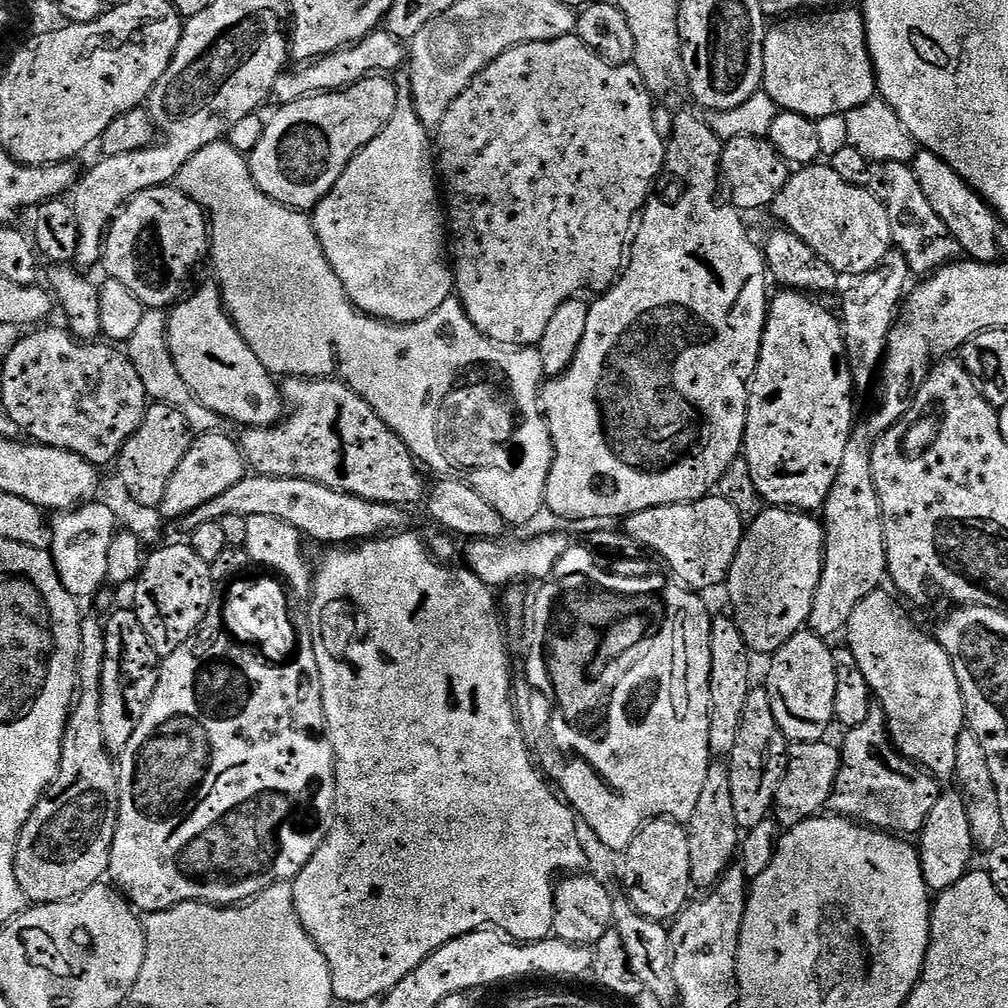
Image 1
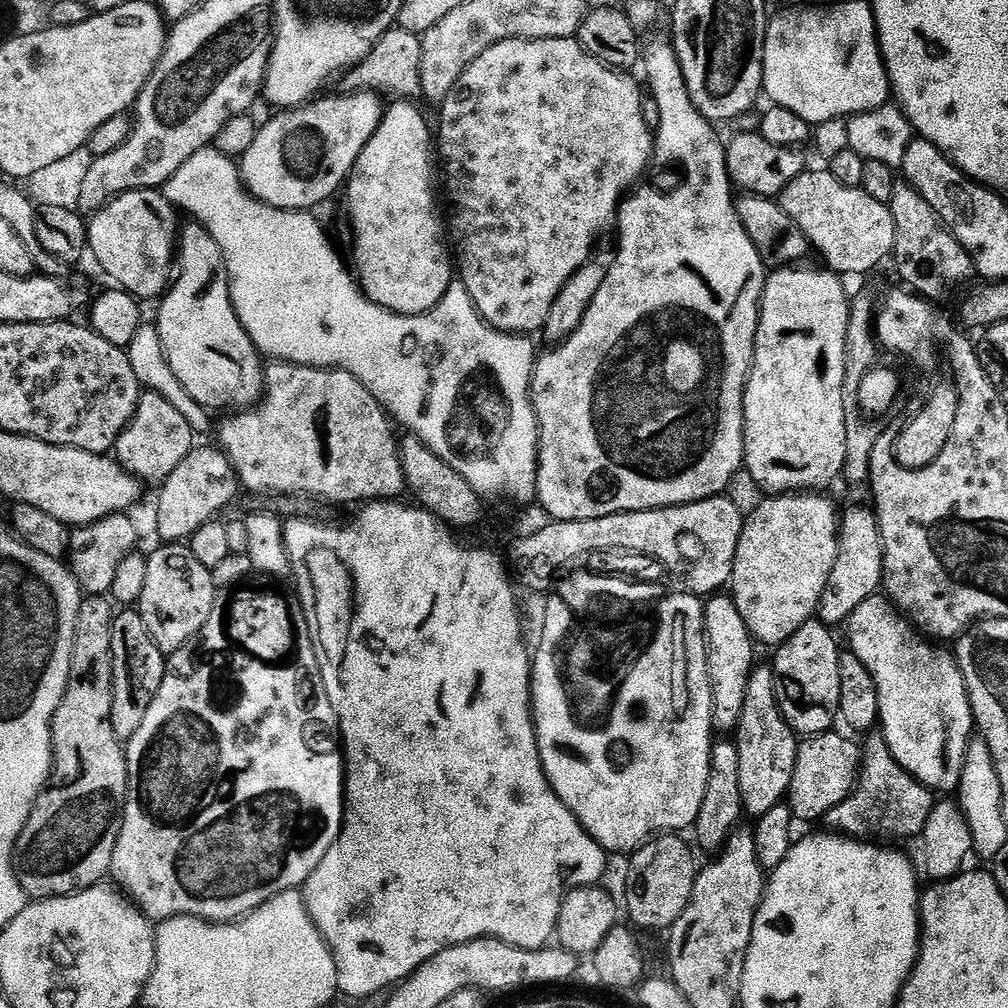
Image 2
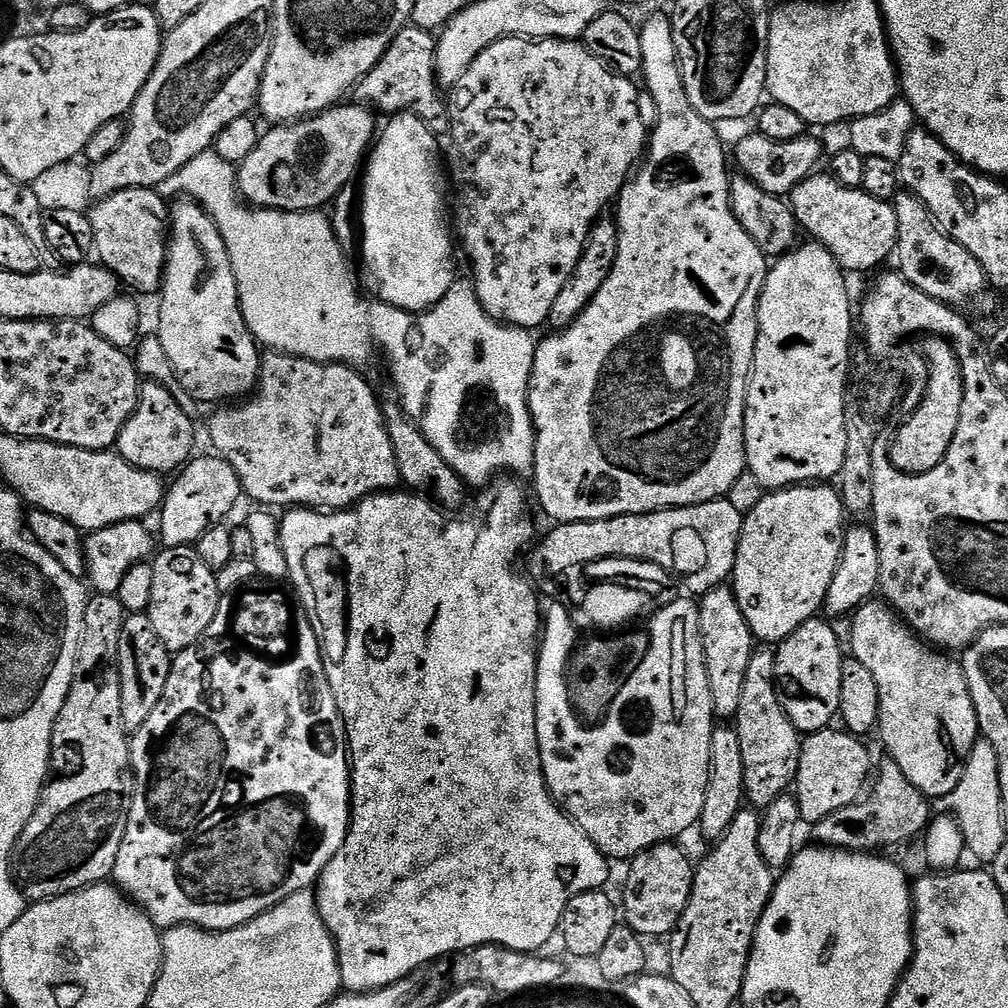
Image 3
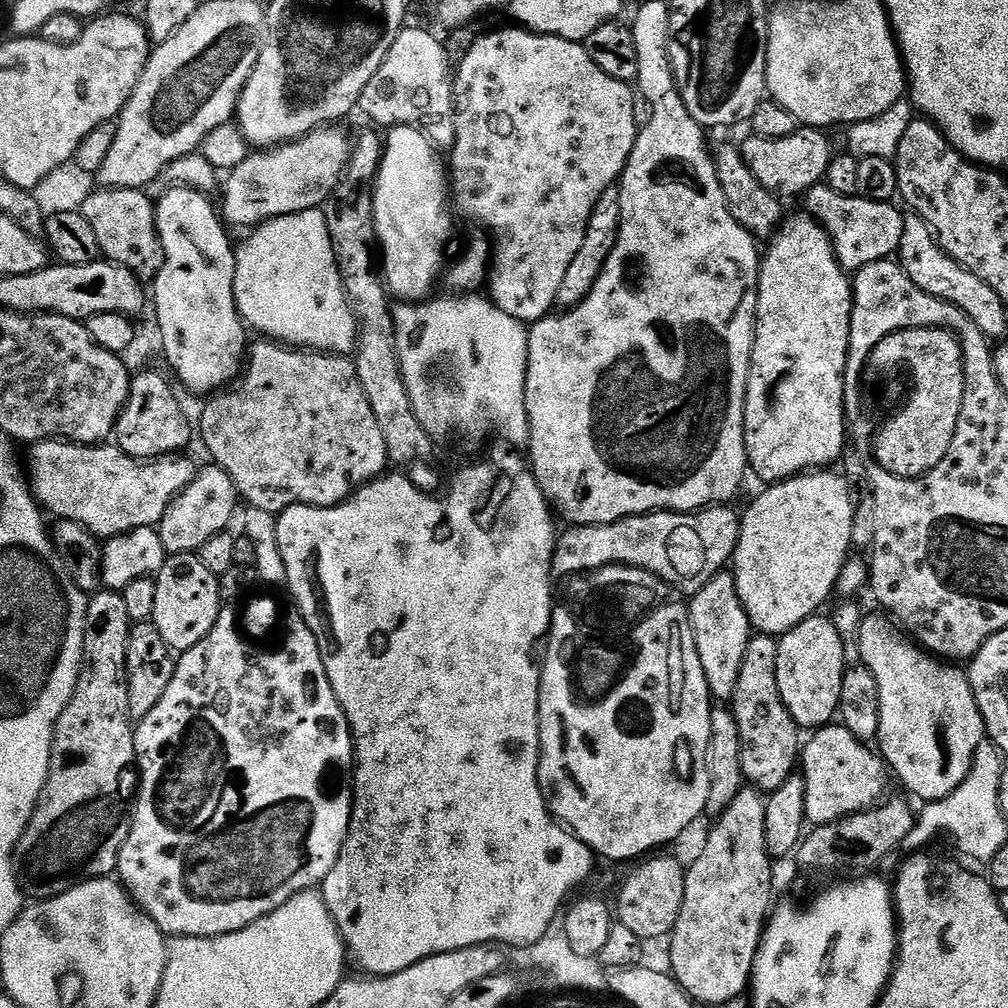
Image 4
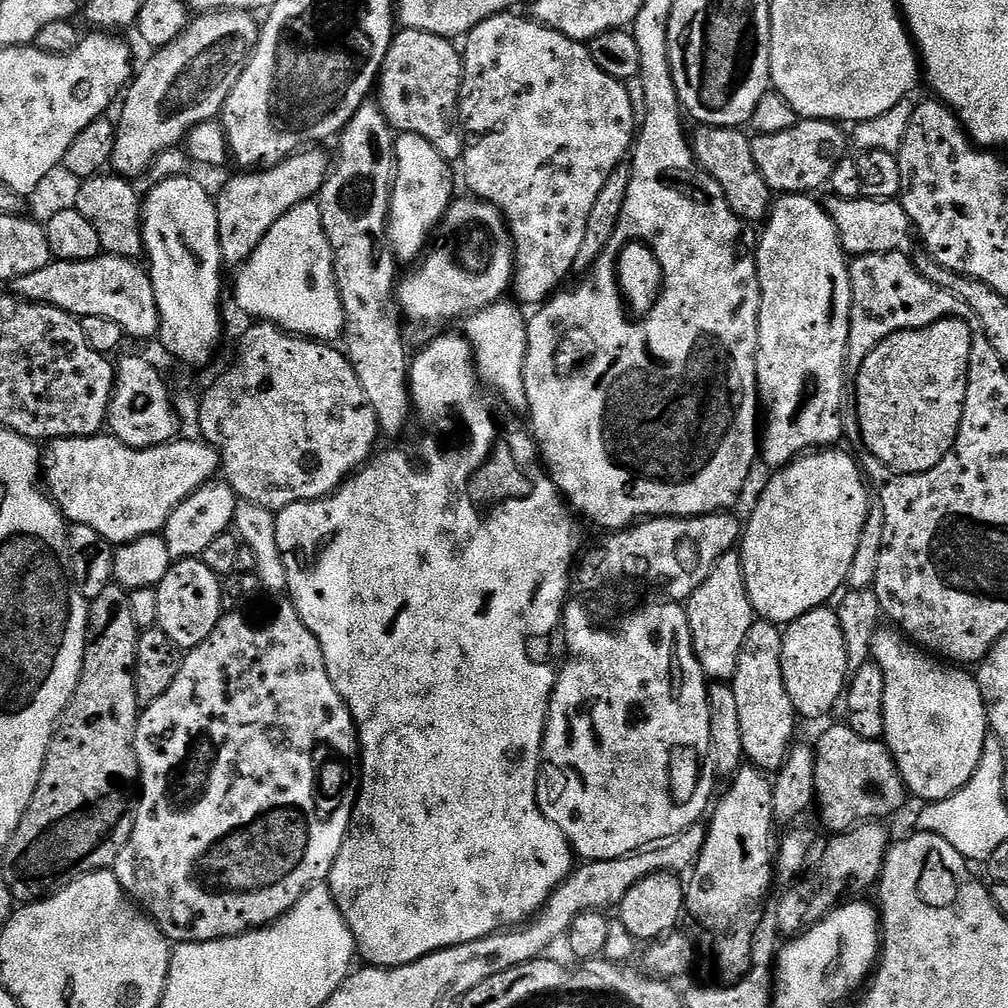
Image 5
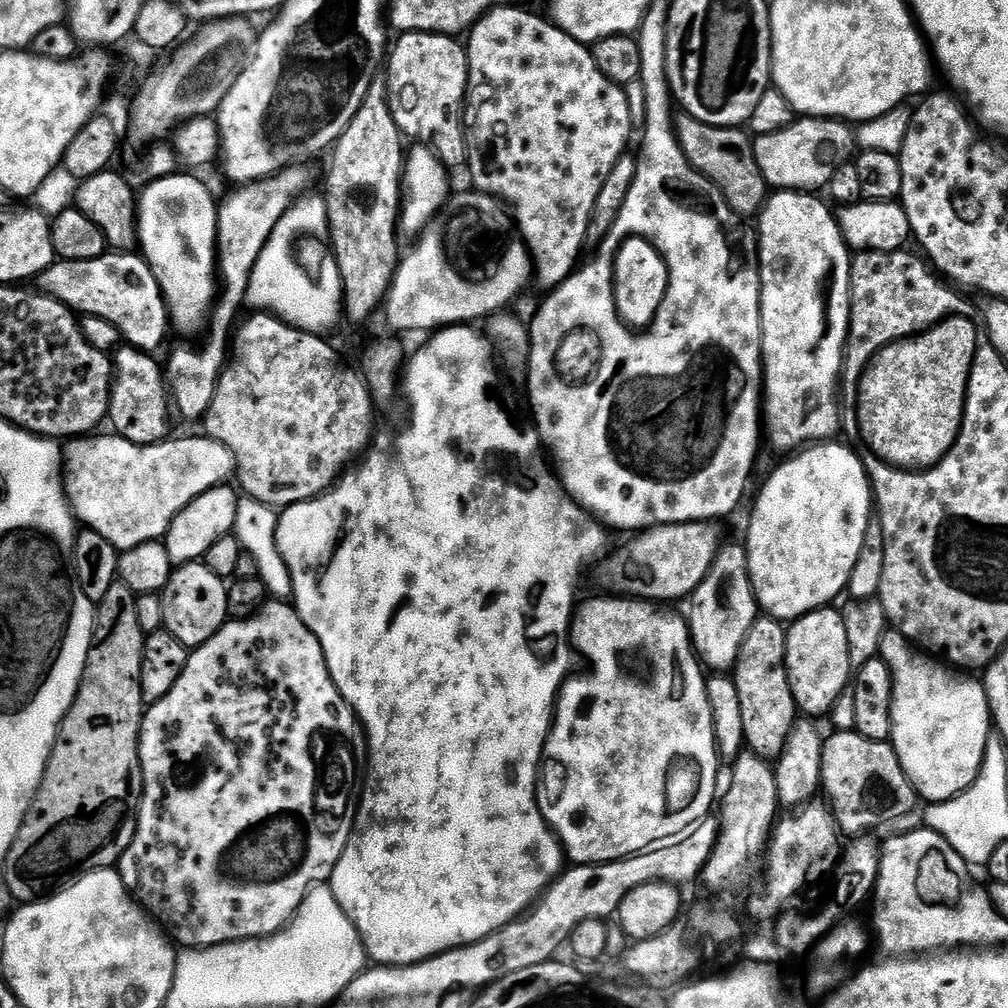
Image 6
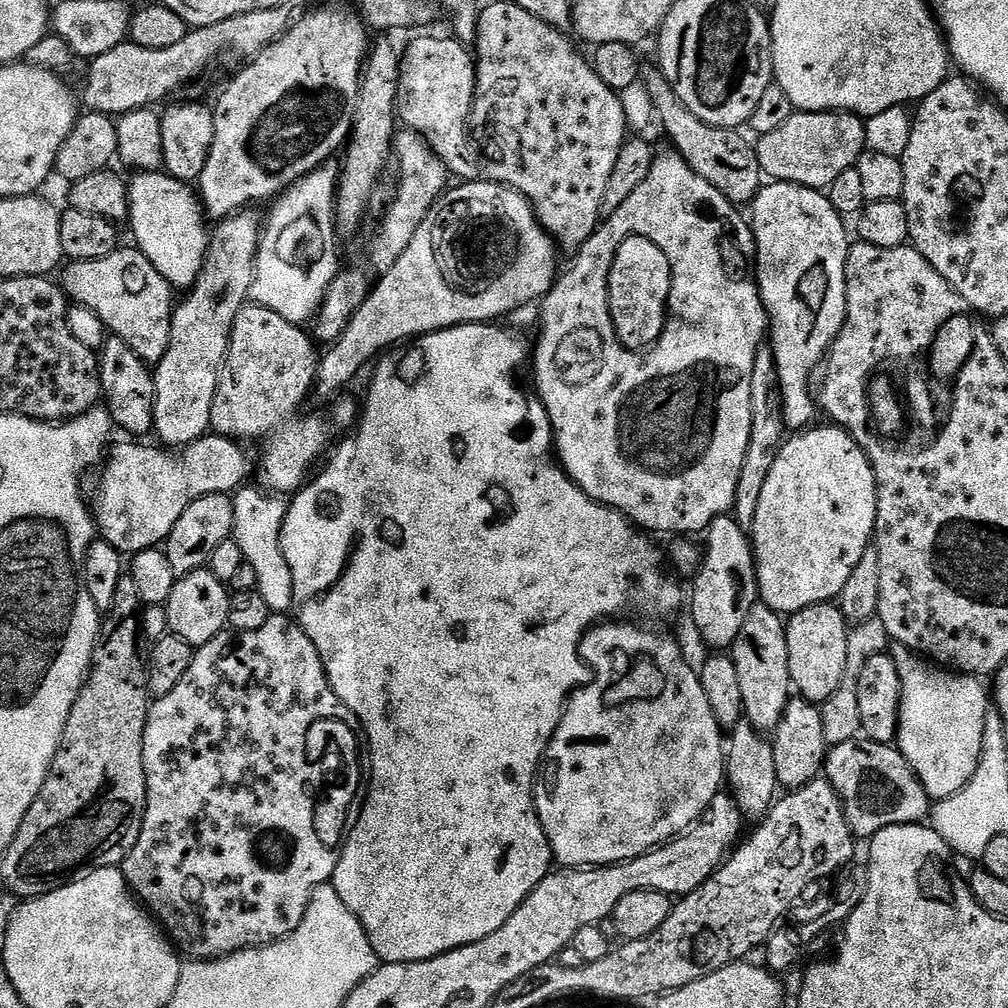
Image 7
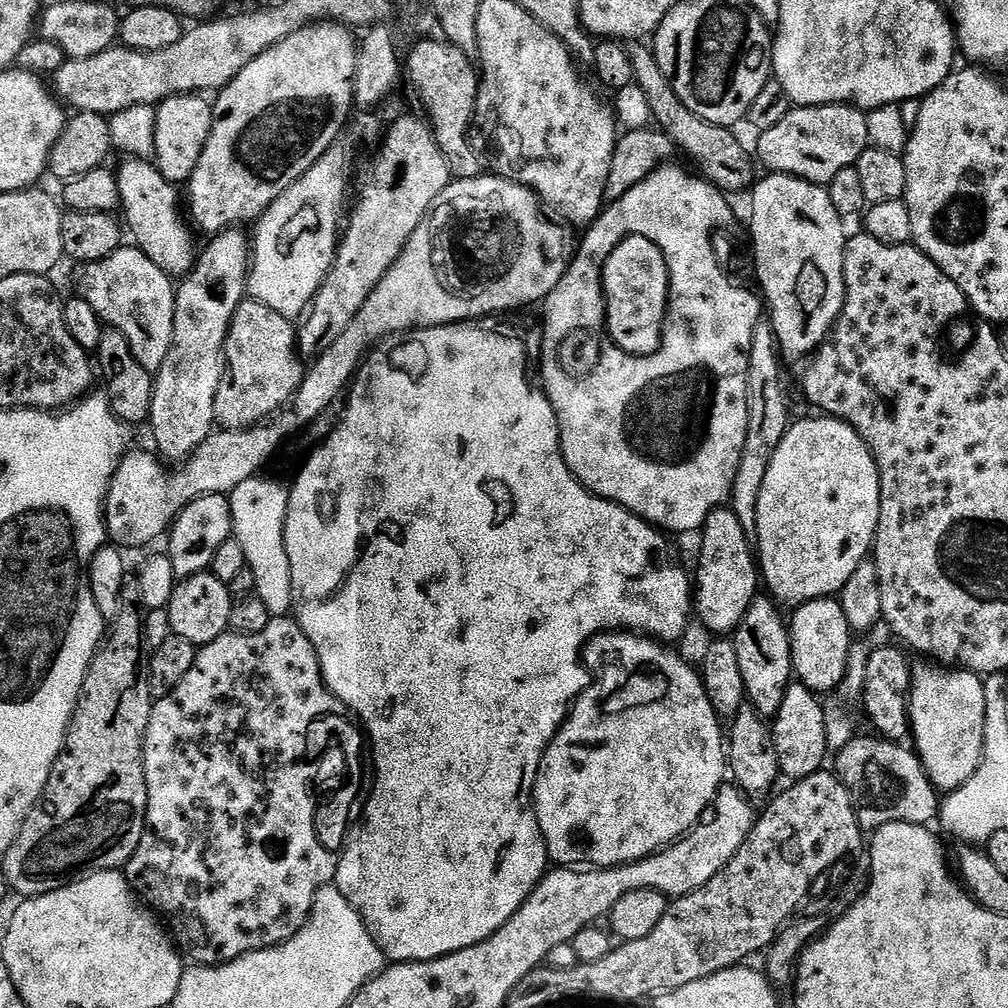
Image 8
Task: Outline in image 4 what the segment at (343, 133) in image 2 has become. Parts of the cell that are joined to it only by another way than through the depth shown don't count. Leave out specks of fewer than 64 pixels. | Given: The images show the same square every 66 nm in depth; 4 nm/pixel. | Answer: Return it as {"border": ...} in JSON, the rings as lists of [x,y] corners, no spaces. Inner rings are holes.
{"border":[[[325,126],[323,128],[315,128],[310,134],[306,134],[300,140],[291,140],[289,144],[281,144],[271,150],[256,150],[253,151],[247,158],[246,162],[242,162],[242,166],[238,166],[233,172],[227,173],[226,180],[228,185],[224,188],[224,208],[222,204],[222,219],[225,225],[231,226],[233,229],[244,228],[243,230],[252,230],[264,223],[266,220],[272,220],[275,216],[289,216],[295,212],[302,210],[310,210],[311,208],[320,208],[327,204],[329,196],[338,186],[341,176],[344,174],[344,169],[348,167],[348,159],[352,156],[353,141],[348,140],[346,133],[340,129],[340,126]]]}

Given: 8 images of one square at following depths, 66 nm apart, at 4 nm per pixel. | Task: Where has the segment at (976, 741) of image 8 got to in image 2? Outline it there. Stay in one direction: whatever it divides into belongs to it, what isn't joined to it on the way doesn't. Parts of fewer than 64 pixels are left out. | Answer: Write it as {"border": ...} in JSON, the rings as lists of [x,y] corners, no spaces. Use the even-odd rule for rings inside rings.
{"border":[[[882,594],[871,596],[858,606],[846,625],[850,650],[870,670],[878,686],[880,734],[895,760],[920,784],[934,792],[955,791],[961,780],[968,741],[974,732],[972,704],[965,688],[965,678],[955,657],[932,645],[896,607]]]}

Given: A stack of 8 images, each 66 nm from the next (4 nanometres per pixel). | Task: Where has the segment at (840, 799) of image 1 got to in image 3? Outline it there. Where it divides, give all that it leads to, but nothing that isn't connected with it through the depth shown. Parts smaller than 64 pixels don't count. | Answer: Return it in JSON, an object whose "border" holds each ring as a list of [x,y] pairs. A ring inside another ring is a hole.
{"border":[[[891,758],[879,761],[874,779],[866,795],[855,804],[846,806],[818,823],[811,825],[813,841],[824,846],[845,850],[888,850],[891,844],[900,844],[903,840],[912,840],[921,835],[929,825],[928,814],[930,800],[912,785],[899,766]]]}

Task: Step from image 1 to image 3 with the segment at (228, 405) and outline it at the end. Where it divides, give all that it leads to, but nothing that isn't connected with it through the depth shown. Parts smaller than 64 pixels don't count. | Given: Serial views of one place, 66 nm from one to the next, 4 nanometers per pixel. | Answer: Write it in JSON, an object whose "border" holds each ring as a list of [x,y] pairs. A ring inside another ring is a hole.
{"border":[[[191,202],[171,205],[170,239],[162,271],[158,337],[173,367],[176,384],[204,406],[220,406],[247,397],[260,379],[262,352],[240,309],[226,242],[200,205]]]}

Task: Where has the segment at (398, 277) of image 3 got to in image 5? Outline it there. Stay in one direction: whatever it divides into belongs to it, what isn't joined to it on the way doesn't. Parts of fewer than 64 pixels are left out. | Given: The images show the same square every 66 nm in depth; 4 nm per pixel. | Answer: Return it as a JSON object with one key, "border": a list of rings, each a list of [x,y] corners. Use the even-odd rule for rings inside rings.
{"border":[[[409,132],[396,136],[396,171],[388,203],[388,242],[397,261],[419,261],[429,247],[430,237],[437,231],[454,199],[452,188],[448,185],[448,168],[438,150],[434,150],[426,138]]]}

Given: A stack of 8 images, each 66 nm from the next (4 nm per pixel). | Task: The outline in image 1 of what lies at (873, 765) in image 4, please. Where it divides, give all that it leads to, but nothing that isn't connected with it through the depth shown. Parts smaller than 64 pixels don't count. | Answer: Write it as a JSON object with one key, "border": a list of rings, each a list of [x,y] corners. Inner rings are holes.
{"border":[[[827,739],[811,740],[801,744],[793,743],[789,747],[786,774],[778,786],[774,805],[774,819],[781,829],[787,830],[819,817],[827,809],[828,799],[832,796],[838,778],[838,770],[842,766],[840,748],[828,743]]]}

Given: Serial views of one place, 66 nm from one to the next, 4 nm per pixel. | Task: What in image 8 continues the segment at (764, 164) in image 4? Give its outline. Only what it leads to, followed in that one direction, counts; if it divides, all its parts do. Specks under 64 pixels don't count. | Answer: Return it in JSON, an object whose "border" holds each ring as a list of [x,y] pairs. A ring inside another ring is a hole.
{"border":[[[819,104],[818,106],[810,106],[809,108],[802,108],[799,106],[794,106],[786,114],[786,118],[782,118],[782,122],[778,122],[778,126],[770,126],[770,130],[759,133],[758,139],[760,141],[756,144],[755,155],[758,157],[760,155],[760,160],[762,163],[768,167],[767,171],[772,174],[779,174],[781,176],[796,176],[800,180],[809,180],[812,184],[819,184],[821,186],[827,186],[829,182],[834,178],[834,174],[838,174],[842,170],[853,167],[859,162],[860,156],[863,152],[869,151],[870,143],[867,136],[867,118],[861,109],[851,105],[851,104]]]}

